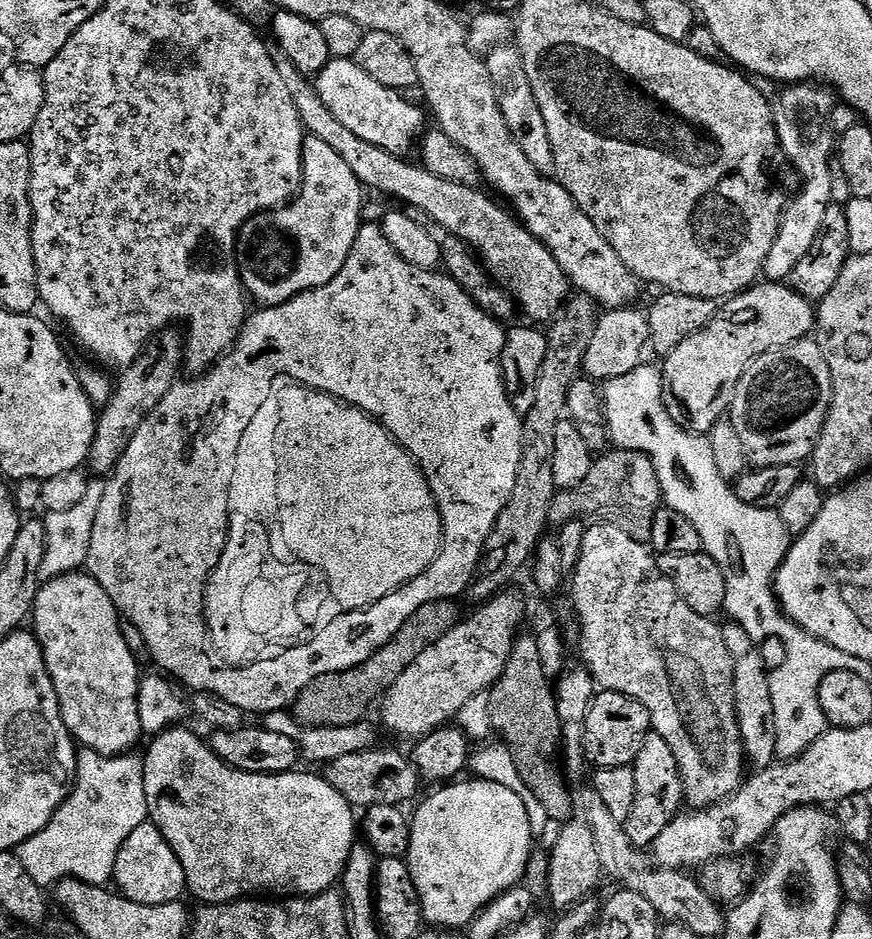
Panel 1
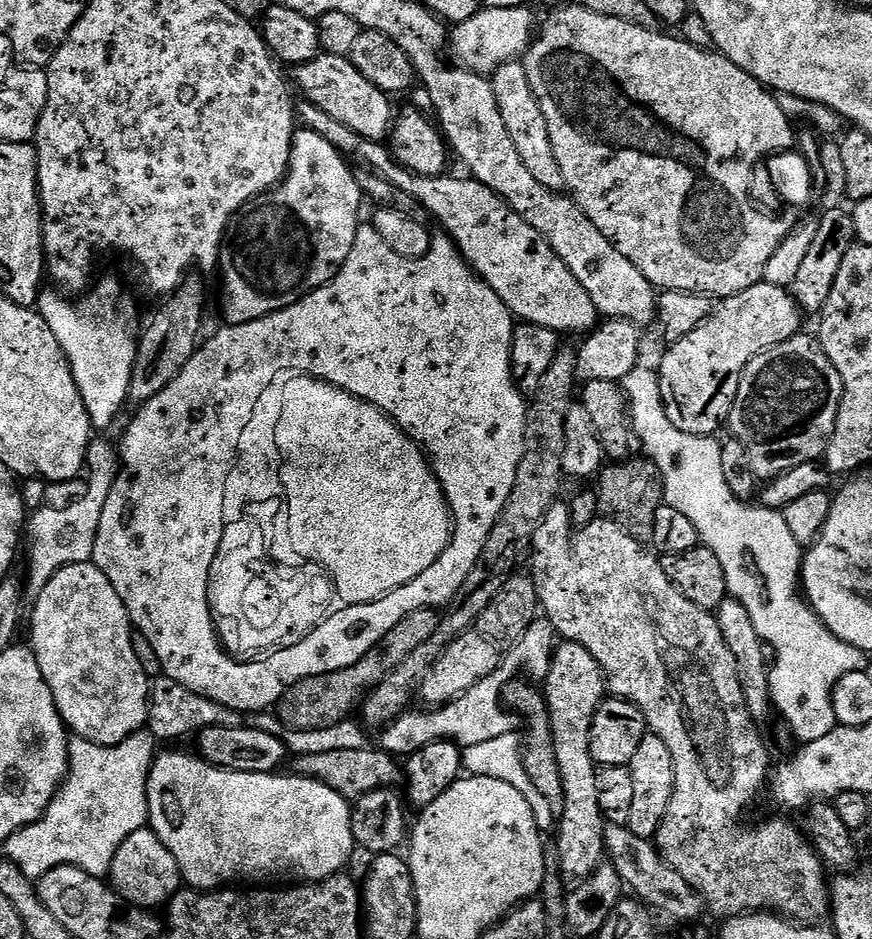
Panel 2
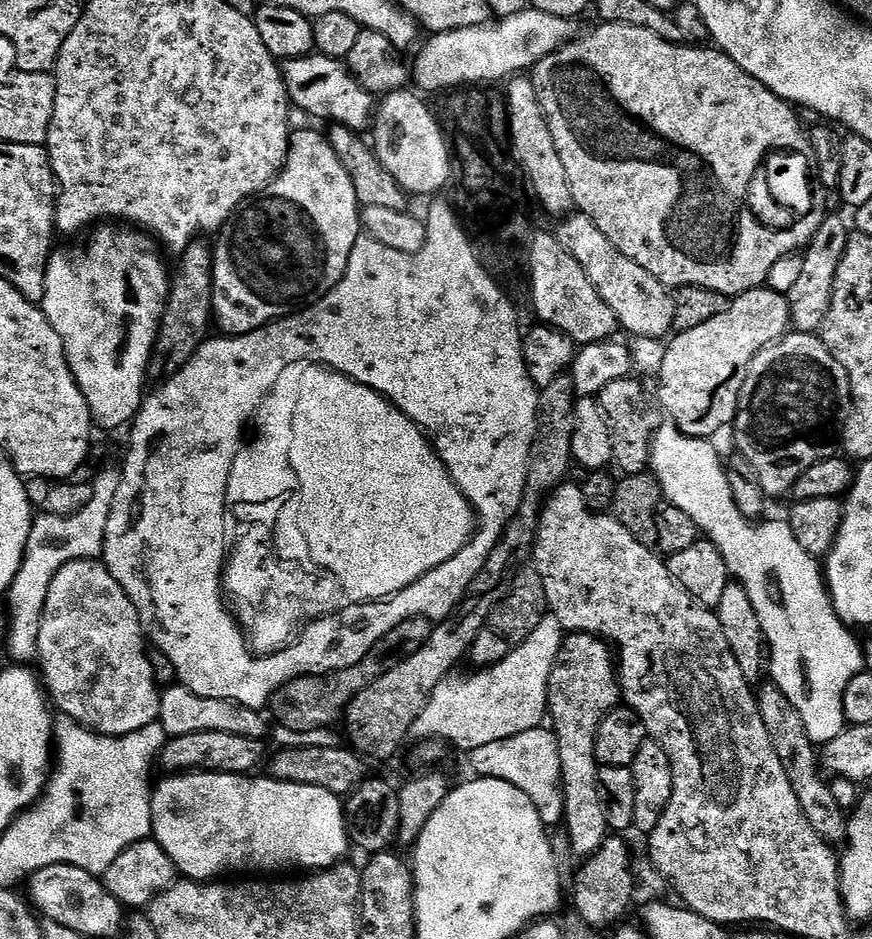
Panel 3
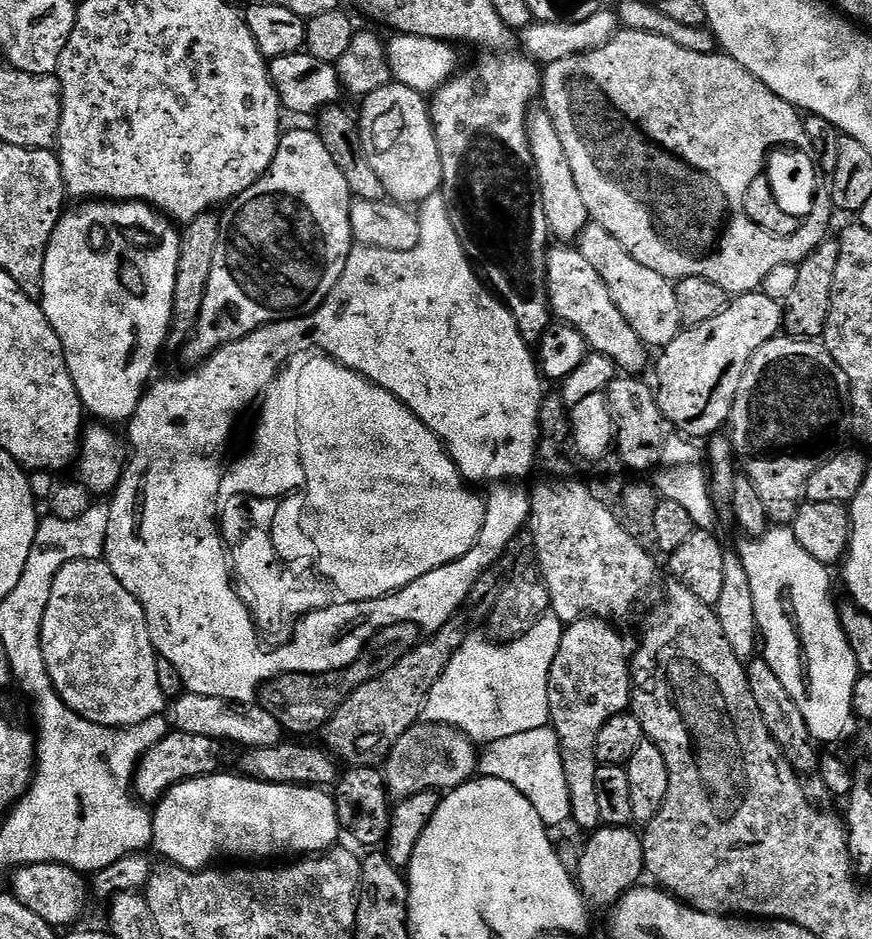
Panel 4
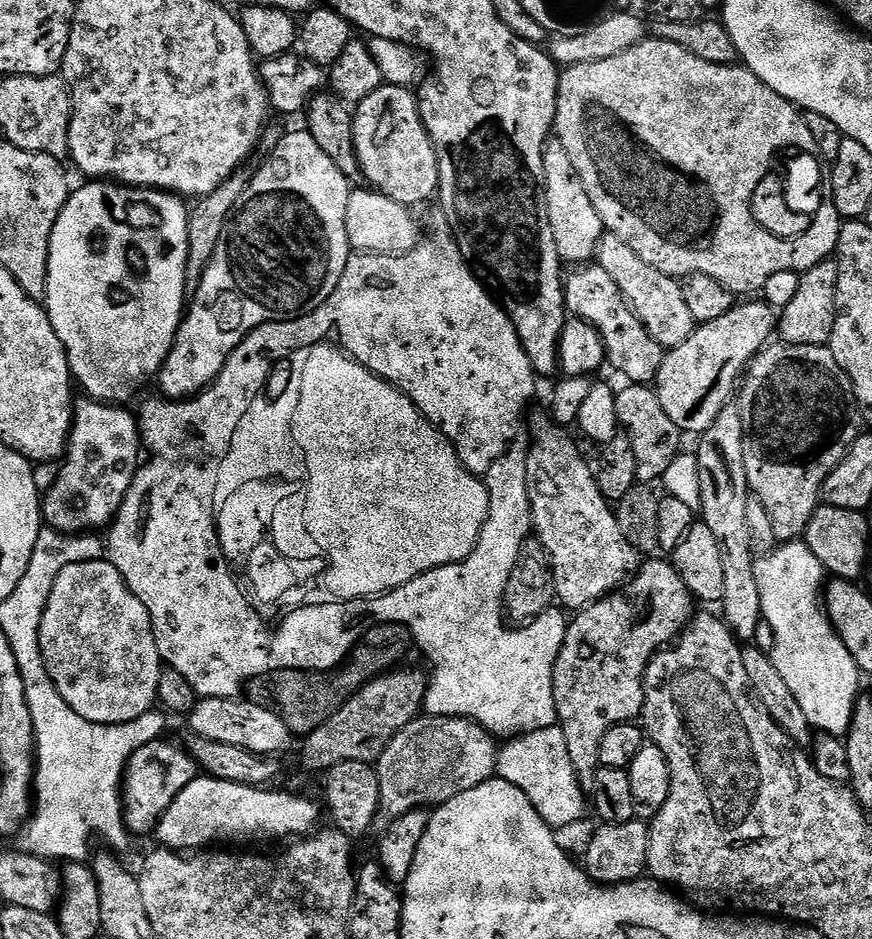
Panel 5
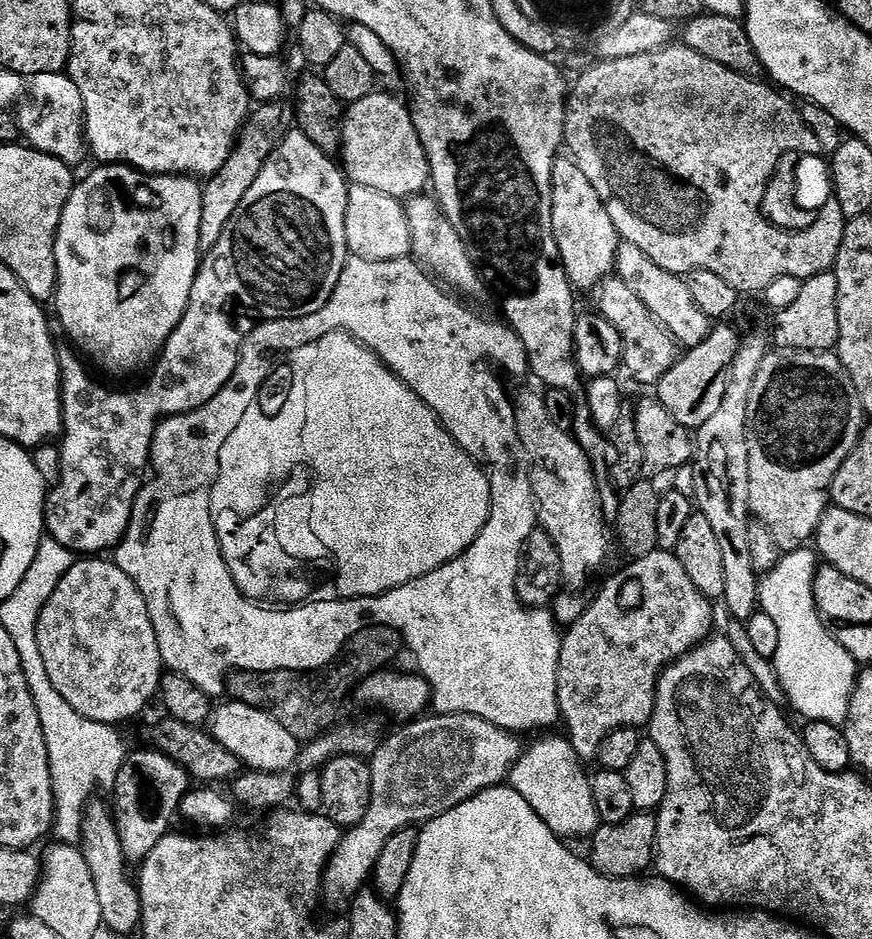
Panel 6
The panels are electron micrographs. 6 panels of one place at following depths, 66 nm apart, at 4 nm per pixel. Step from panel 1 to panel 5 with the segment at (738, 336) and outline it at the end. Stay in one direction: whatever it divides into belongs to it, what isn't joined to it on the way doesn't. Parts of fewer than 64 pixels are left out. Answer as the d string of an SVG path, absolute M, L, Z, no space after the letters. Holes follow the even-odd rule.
M759 299L749 300L752 300L749 304L737 303L735 308L722 314L722 318L699 325L696 331L690 334L690 338L682 342L682 346L665 351L664 361L654 381L654 391L658 402L662 402L662 410L666 410L666 418L670 418L670 422L674 422L674 426L678 426L681 433L699 434L709 428L714 418L718 418L718 414L722 414L722 410L729 407L731 400L728 399L731 396L733 399L752 359L773 339L778 328L777 313Z

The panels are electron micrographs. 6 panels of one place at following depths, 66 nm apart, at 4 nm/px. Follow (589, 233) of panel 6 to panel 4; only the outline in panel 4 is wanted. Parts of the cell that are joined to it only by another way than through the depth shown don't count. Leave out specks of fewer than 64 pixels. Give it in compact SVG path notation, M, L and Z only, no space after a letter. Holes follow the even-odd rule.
M542 106L533 107L528 113L528 141L542 194L542 210L546 210L548 231L555 239L556 236L560 239L557 241L575 241L590 222L586 202L582 202L582 194L574 182L574 174L570 174L570 162L566 159L566 150L558 138L558 130L554 130L552 115Z

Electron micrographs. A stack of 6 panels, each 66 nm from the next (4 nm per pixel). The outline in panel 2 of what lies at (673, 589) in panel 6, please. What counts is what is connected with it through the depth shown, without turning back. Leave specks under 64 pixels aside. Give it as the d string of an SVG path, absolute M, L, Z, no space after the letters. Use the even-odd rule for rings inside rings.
M564 642L550 657L542 691L548 704L554 754L558 758L558 774L562 774L564 791L564 810L558 817L560 838L556 842L556 852L560 858L561 870L572 882L579 882L592 875L606 860L606 821L598 802L598 765L593 762L590 754L590 730L594 714L606 699L604 672L590 650L581 644Z

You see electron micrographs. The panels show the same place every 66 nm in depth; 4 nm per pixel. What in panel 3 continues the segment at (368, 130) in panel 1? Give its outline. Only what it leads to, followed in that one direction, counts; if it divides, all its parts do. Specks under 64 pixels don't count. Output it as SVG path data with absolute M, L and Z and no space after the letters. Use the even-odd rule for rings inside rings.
M319 54L283 61L284 85L293 109L301 108L316 120L328 120L363 133L374 119L374 97L354 78L343 60L326 58Z

